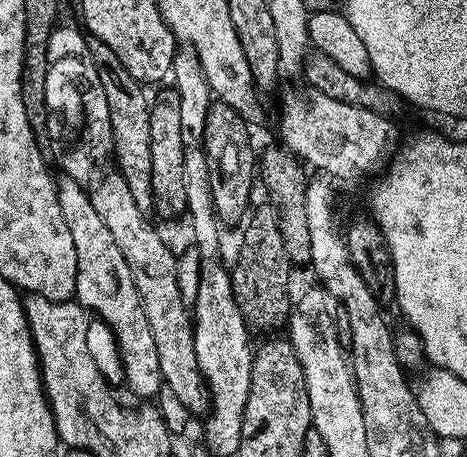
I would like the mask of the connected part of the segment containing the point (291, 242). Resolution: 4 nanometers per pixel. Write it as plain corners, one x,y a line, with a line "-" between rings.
277,145
261,150
258,155
258,179
264,182
268,190
267,202
275,207
278,213
278,221
282,229
282,237
286,241
286,257
294,265
311,264
310,257
310,225
306,221
306,197
308,196
308,185
310,182
309,172
305,164
297,156
293,155
287,147

